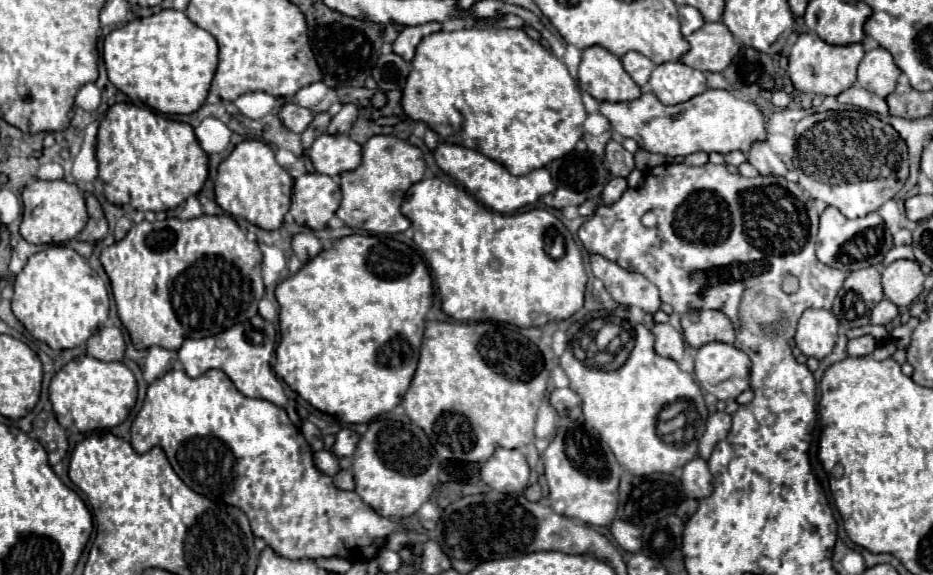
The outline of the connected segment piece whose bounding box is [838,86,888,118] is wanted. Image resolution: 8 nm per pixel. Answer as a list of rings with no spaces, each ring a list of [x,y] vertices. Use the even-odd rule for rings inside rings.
[[[852,86],[852,88],[844,90],[838,96],[838,102],[842,102],[842,104],[854,104],[854,106],[858,106],[862,110],[876,112],[882,118],[888,116],[888,104],[886,104],[886,100],[884,98],[878,98],[876,94],[870,94],[868,90],[862,90],[858,86]]]

